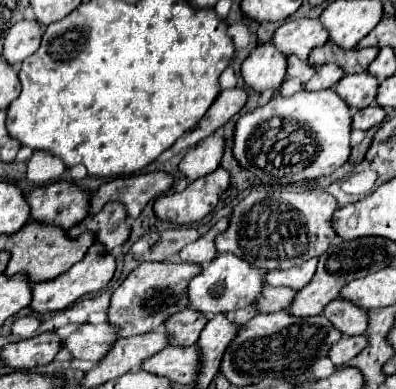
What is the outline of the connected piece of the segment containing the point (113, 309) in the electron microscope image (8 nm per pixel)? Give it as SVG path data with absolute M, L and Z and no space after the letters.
M140 263L124 283L114 291L108 307L108 323L118 329L118 337L142 335L148 331L162 329L164 321L188 307L188 283L200 273L198 265L192 263Z

